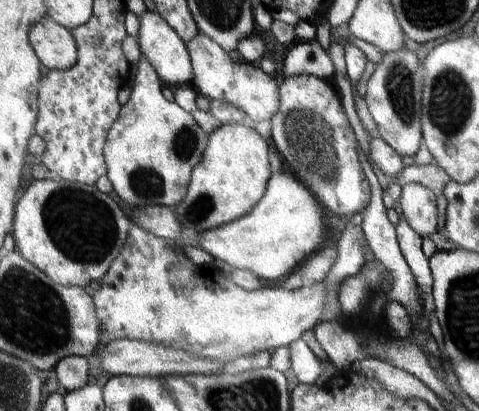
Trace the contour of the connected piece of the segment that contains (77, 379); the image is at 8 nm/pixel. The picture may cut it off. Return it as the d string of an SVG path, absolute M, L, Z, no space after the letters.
M64 357L54 368L60 391L65 394L88 384L88 361L84 357Z

